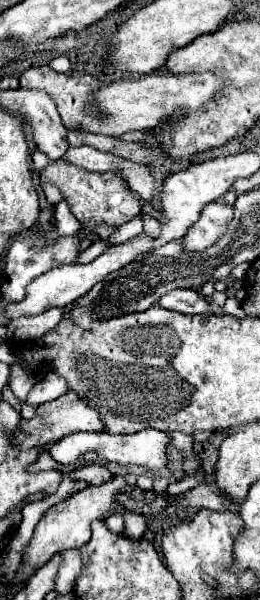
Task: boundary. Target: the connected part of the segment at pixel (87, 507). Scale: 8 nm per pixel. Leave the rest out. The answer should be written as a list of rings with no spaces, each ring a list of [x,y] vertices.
[[[113,476],[109,482],[105,482],[101,486],[87,486],[85,490],[73,494],[69,500],[59,502],[53,508],[49,508],[43,514],[43,518],[39,520],[39,524],[35,526],[31,542],[23,550],[23,558],[21,558],[23,566],[37,570],[37,568],[45,566],[55,554],[61,554],[69,548],[81,548],[83,544],[87,544],[91,538],[91,522],[101,520],[113,512],[113,504],[115,504],[113,498],[121,492],[123,486],[125,486],[125,478]]]

